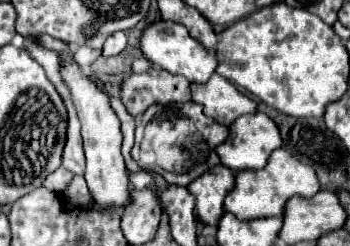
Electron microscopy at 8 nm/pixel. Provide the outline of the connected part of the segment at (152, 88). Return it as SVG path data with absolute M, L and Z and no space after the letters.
M159 67L145 73L129 75L121 83L121 101L127 113L139 119L151 105L161 103L187 103L191 101L191 83Z

